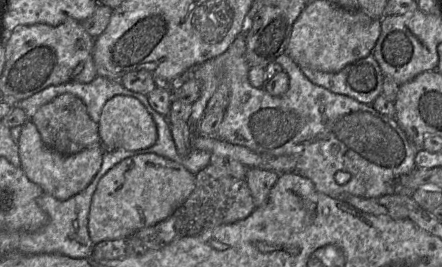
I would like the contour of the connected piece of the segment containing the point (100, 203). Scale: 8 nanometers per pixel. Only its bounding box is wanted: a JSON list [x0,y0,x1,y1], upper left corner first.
[88,153,195,245]

